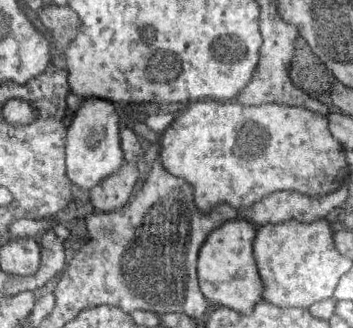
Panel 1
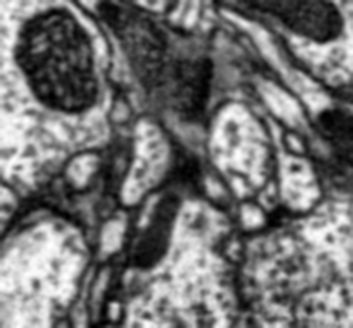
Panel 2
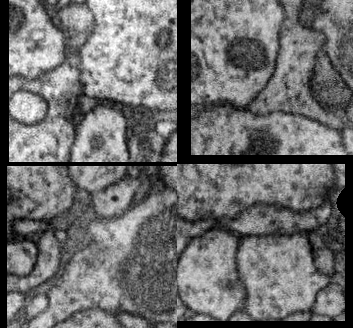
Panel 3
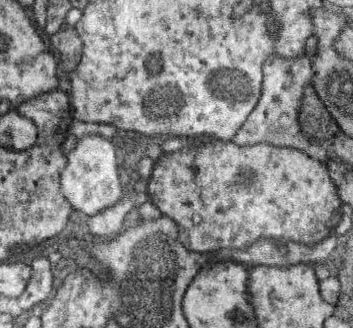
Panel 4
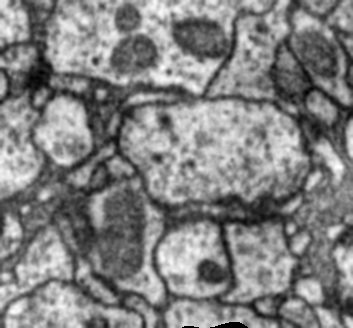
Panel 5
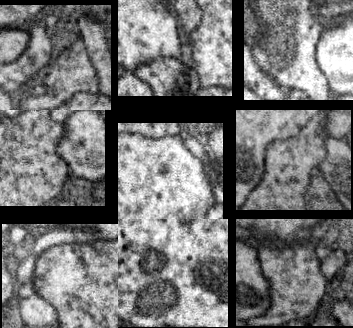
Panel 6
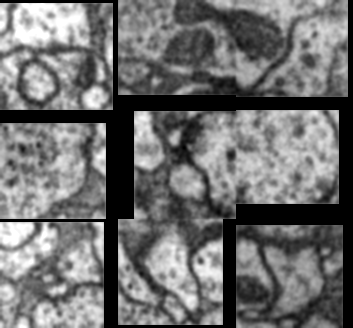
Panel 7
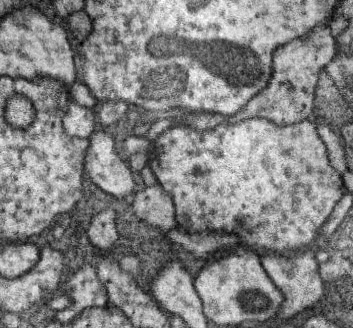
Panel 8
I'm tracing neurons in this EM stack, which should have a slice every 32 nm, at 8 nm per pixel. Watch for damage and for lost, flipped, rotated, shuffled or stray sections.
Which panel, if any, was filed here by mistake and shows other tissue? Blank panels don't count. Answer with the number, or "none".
2

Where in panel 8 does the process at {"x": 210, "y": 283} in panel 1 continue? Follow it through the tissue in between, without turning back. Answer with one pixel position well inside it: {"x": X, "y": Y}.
{"x": 235, "y": 290}

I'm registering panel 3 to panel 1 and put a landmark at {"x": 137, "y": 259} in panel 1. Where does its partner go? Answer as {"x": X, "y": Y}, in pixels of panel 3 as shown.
{"x": 131, "y": 267}

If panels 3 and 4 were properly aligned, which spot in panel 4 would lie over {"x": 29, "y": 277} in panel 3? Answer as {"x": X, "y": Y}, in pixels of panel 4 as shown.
{"x": 20, "y": 298}

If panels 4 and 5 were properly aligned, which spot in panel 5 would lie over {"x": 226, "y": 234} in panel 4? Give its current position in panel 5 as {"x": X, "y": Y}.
{"x": 196, "y": 187}

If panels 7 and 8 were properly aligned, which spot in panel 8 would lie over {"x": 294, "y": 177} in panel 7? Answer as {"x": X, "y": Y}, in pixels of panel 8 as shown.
{"x": 292, "y": 204}

